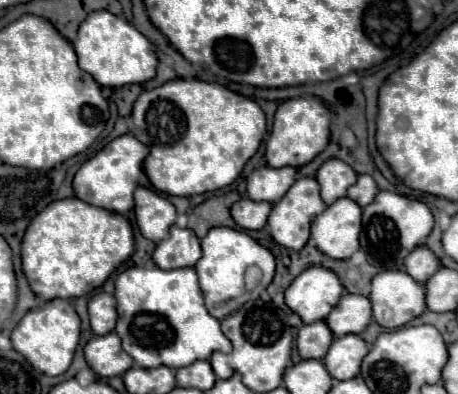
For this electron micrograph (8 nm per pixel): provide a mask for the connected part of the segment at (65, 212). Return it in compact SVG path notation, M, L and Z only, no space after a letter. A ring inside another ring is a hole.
M79 198L55 200L29 224L23 244L23 272L31 290L43 298L87 296L103 286L109 274L133 254L131 224L111 210L91 206Z

